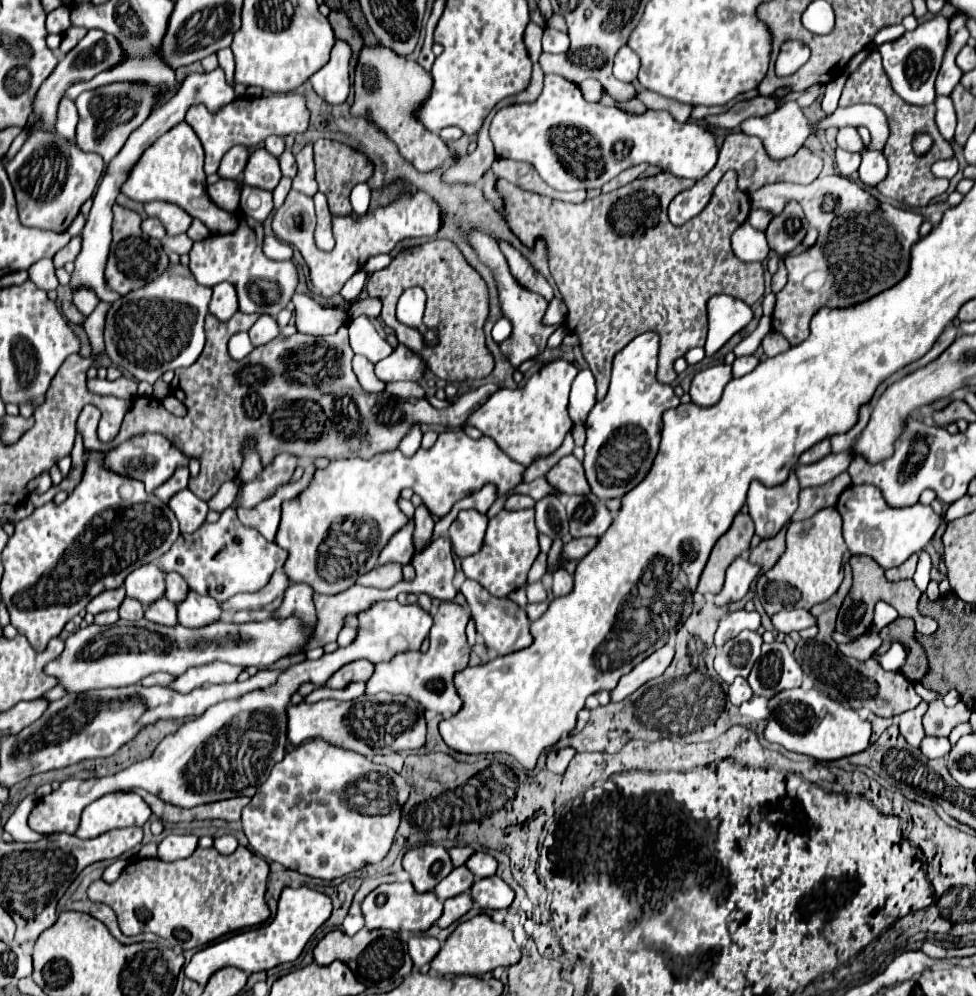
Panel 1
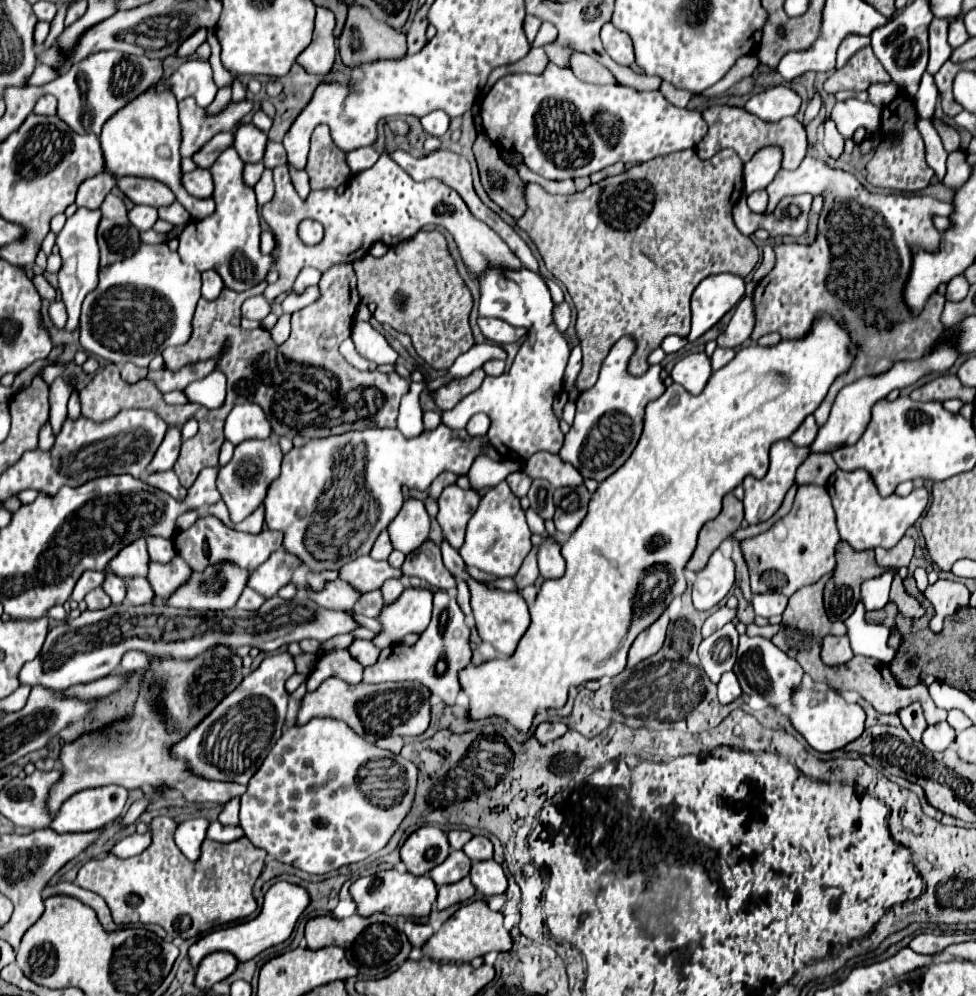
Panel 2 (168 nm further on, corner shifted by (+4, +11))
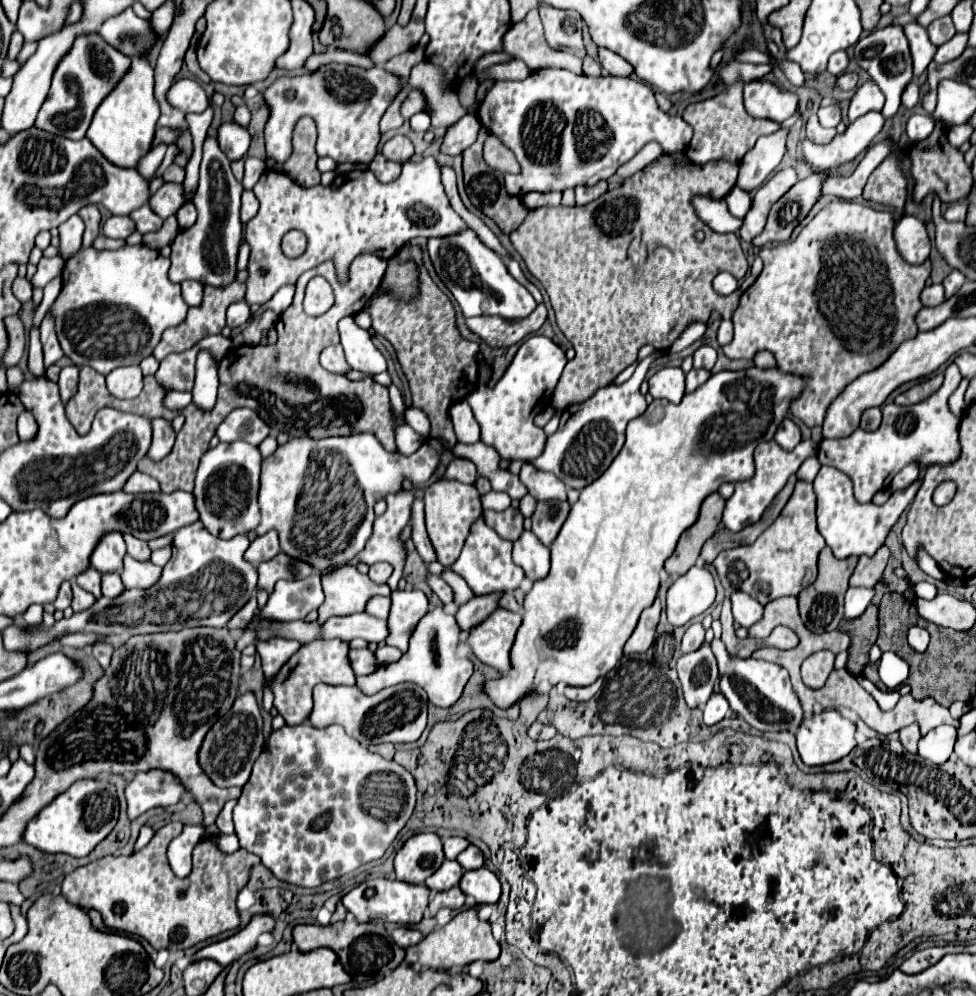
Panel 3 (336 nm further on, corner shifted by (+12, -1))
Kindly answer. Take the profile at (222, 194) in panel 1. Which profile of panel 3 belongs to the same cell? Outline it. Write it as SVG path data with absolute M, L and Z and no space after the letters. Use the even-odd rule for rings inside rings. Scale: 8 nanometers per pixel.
M164 184L158 192L154 192L150 206L160 218L168 218L180 210L186 202L186 192L182 184Z

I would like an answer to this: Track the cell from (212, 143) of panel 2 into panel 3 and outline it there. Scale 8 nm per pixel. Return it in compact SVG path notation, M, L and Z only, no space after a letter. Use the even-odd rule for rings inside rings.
M172 164L172 166L164 172L164 180L166 180L166 182L178 182L178 184L182 184L184 178L186 178L186 170L184 170L182 166L176 166L176 164Z

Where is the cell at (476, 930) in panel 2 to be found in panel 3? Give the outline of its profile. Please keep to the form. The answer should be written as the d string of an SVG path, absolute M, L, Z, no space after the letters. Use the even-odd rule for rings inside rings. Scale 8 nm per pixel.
M470 908L470 910L456 914L446 926L430 932L420 944L416 944L416 954L418 954L418 962L424 968L450 970L452 966L464 968L476 960L488 960L488 962L496 960L500 956L500 944L494 940L490 932L490 924L482 922L476 916L476 910Z

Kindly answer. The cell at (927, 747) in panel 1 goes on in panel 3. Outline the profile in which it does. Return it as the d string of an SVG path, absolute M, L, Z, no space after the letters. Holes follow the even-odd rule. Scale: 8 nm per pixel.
M938 726L930 730L926 736L920 738L918 742L918 754L920 758L942 764L950 758L956 742L956 728L954 726Z

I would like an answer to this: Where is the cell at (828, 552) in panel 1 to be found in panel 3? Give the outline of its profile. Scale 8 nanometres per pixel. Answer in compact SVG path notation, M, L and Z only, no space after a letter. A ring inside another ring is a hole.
M798 482L778 520L768 526L754 544L724 550L712 564L716 566L726 594L742 590L760 604L768 604L780 596L798 596L804 586L816 580L816 562L824 546L826 542L816 528L816 496L812 484Z

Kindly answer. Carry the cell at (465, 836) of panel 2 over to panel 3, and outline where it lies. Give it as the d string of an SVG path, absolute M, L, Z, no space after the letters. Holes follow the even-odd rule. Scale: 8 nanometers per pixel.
M456 836L444 840L444 854L446 854L446 858L456 858L468 844L470 842L466 838L456 838Z

